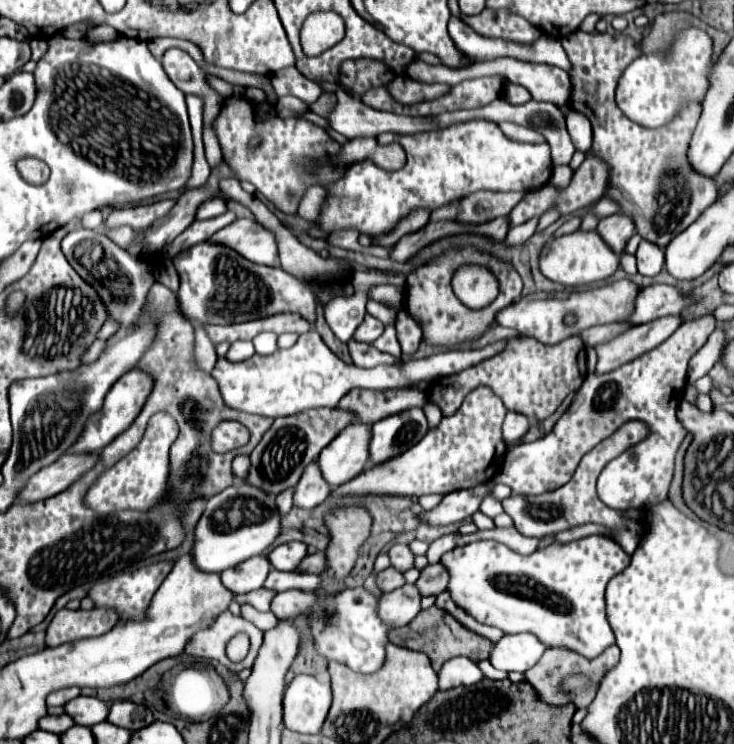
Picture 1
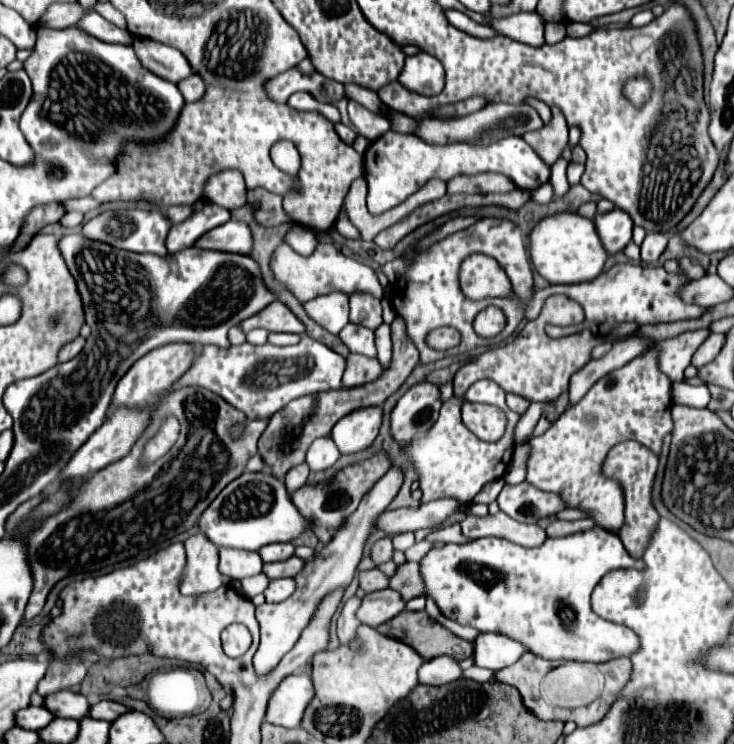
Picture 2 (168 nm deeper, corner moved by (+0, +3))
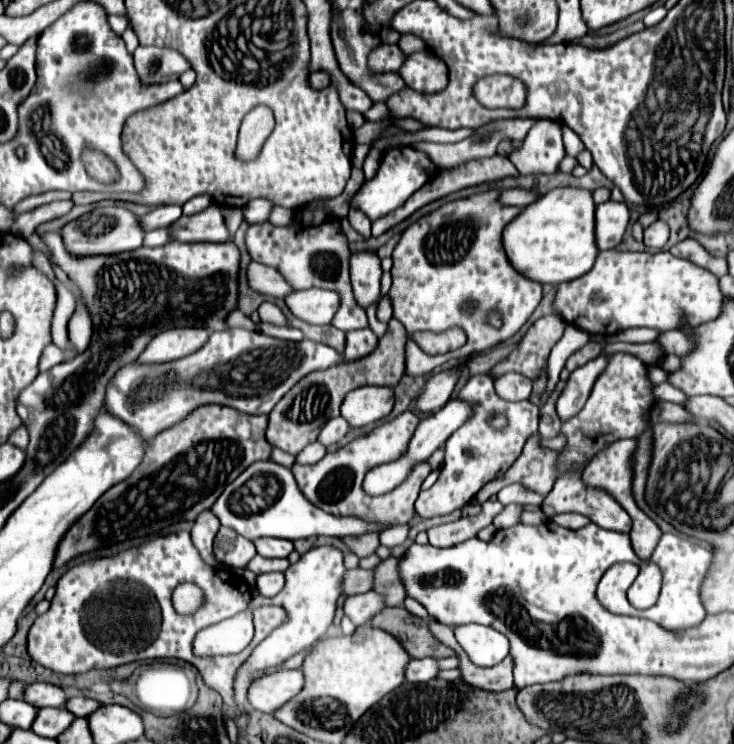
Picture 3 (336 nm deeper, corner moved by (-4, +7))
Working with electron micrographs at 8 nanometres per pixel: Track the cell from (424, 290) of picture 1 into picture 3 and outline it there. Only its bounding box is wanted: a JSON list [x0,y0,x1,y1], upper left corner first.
[388,189,542,375]

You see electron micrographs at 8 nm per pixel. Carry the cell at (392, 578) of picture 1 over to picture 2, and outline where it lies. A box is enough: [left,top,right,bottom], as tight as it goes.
[360,569,388,593]

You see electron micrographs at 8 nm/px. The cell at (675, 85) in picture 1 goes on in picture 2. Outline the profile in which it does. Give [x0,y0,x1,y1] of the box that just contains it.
[622,77,652,107]

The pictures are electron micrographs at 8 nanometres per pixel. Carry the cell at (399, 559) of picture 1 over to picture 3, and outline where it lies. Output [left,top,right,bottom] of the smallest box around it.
[342,533,380,557]

